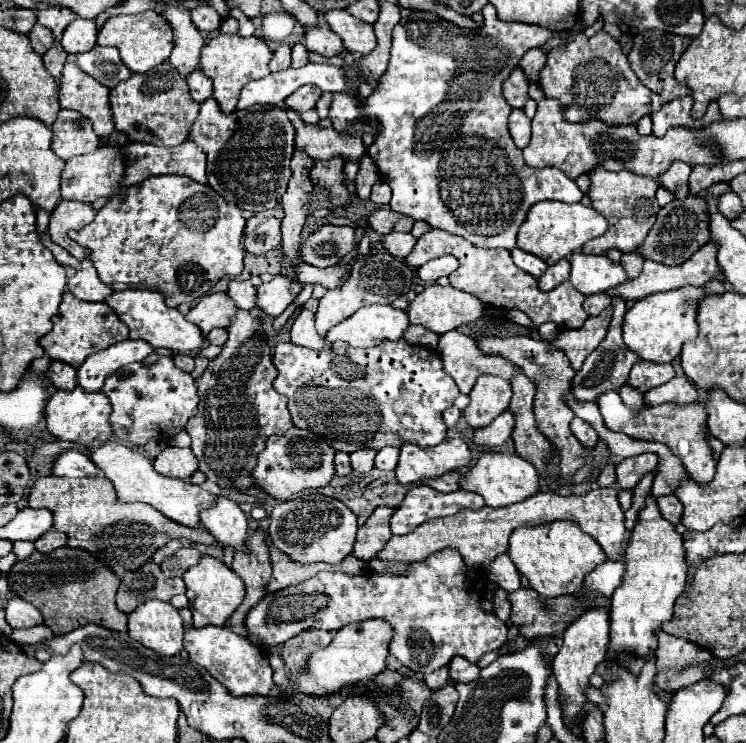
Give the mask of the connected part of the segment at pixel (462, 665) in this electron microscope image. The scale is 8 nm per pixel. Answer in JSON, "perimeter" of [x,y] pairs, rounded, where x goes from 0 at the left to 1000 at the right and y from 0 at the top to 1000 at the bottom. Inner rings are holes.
{"perimeter":[[[619,883],[606,886],[606,891],[601,894],[601,902],[603,902],[603,915],[609,921],[614,921],[614,918],[633,918],[633,915],[643,913],[643,899],[638,894],[627,891]]]}

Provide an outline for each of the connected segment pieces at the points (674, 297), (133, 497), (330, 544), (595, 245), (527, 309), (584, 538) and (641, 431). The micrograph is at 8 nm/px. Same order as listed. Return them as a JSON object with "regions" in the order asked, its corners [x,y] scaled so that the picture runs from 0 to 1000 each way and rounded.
{"regions":[[[[954,374],[946,385],[917,385],[898,393],[879,393],[855,406],[850,406],[836,425],[834,452],[842,471],[853,474],[858,482],[871,487],[901,487],[920,458],[930,458],[936,452],[936,412],[949,396],[971,396],[971,380]]],[[[126,595],[121,600],[121,619],[139,635],[139,641],[153,651],[153,659],[164,676],[196,676],[214,686],[228,700],[247,705],[247,708],[265,708],[268,705],[268,686],[284,678],[284,665],[252,646],[225,643],[206,633],[204,619],[190,614],[174,600],[158,595]]],[[[405,665],[394,673],[383,673],[367,681],[362,692],[359,719],[365,732],[397,756],[453,759],[472,743],[477,727],[477,692],[450,670],[429,665]]],[[[799,229],[791,231],[791,256],[788,264],[794,266],[794,277],[812,291],[812,296],[818,299],[815,310],[786,326],[780,331],[783,342],[812,342],[815,336],[826,334],[831,339],[853,339],[855,331],[863,326],[863,320],[869,318],[871,307],[879,299],[879,288],[885,285],[885,275],[879,272],[879,256],[885,253],[885,248],[869,237],[853,237],[853,234],[842,234],[839,229],[834,231],[810,231],[810,229]]],[[[579,307],[576,312],[566,315],[558,326],[558,334],[552,336],[552,342],[547,342],[544,353],[555,361],[566,358],[568,353],[587,347],[592,342],[606,342],[614,347],[617,361],[611,366],[603,369],[603,382],[619,393],[627,393],[633,398],[638,398],[646,409],[660,412],[660,415],[676,415],[676,417],[697,417],[702,420],[718,439],[729,436],[729,433],[743,433],[751,444],[775,444],[788,423],[780,415],[783,398],[769,390],[767,380],[753,380],[751,385],[745,385],[737,393],[727,393],[721,388],[721,380],[716,371],[705,369],[702,363],[697,363],[689,353],[681,336],[676,334],[665,334],[665,336],[649,336],[641,334],[630,326],[625,326],[622,320],[603,315],[598,310],[587,310]]],[[[759,700],[732,703],[721,708],[697,708],[684,719],[681,746],[694,770],[710,781],[710,789],[735,805],[777,794],[783,775],[791,773],[812,751],[812,746],[804,740],[804,732],[791,719],[783,719],[772,703]]],[[[815,528],[807,530],[802,538],[810,571],[820,581],[834,581],[850,592],[877,592],[893,598],[903,614],[914,619],[920,627],[922,638],[933,643],[933,649],[946,651],[954,646],[954,638],[960,633],[960,619],[957,608],[949,592],[949,579],[946,579],[946,549],[941,541],[925,541],[920,544],[903,544],[903,541],[890,541],[885,546],[863,546],[858,552],[842,549],[828,528]]]]}

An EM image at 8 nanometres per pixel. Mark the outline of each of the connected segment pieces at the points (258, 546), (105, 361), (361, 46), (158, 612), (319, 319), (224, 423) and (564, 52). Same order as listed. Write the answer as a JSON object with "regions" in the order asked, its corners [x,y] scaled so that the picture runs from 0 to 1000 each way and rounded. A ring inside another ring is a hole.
{"regions":[[[[343,711],[330,729],[332,743],[314,743],[314,756],[311,767],[327,781],[330,786],[330,802],[324,813],[316,818],[316,824],[308,832],[311,848],[319,853],[332,853],[327,845],[327,832],[351,802],[354,802],[354,783],[362,778],[362,748],[359,748],[359,732],[357,732],[357,719],[351,711]]],[[[166,458],[145,466],[142,471],[121,476],[105,495],[105,520],[118,528],[131,528],[139,520],[139,511],[158,495],[177,487],[190,487],[204,474],[209,471],[193,458]]],[[[440,13],[434,19],[434,27],[440,35],[458,51],[461,62],[475,73],[493,73],[504,62],[504,48],[496,32],[488,32],[485,27],[475,24],[464,13]]],[[[198,808],[172,826],[172,853],[212,883],[244,878],[244,832],[228,810]]],[[[504,336],[504,339],[496,339],[493,345],[483,347],[472,366],[469,366],[469,374],[448,388],[448,390],[440,390],[434,396],[434,401],[429,404],[429,412],[426,412],[426,420],[424,420],[424,441],[432,452],[437,452],[437,444],[453,433],[458,433],[458,428],[466,428],[472,425],[483,412],[491,412],[491,409],[525,409],[536,396],[544,396],[550,390],[550,380],[552,380],[552,361],[520,342],[517,336]]],[[[316,417],[306,441],[306,460],[298,474],[279,487],[276,501],[263,511],[265,520],[265,557],[252,565],[249,581],[257,590],[257,608],[268,619],[265,633],[295,657],[327,659],[338,654],[338,633],[343,614],[354,606],[354,595],[365,584],[381,584],[389,573],[386,538],[365,522],[370,495],[365,490],[362,468],[354,458],[351,436],[335,417]]],[[[810,40],[799,43],[794,51],[772,46],[767,57],[737,67],[732,89],[724,94],[724,118],[729,129],[756,140],[756,159],[764,164],[804,159],[820,170],[853,167],[863,153],[874,153],[887,143],[887,132],[866,118],[845,92],[831,57]]]]}

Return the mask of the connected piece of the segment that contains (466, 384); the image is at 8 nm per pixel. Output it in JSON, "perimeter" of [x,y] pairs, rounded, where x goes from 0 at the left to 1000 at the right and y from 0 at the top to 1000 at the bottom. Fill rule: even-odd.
{"perimeter":[[[598,447],[595,452],[590,452],[590,460],[587,460],[587,476],[592,479],[592,487],[595,487],[595,498],[611,511],[617,528],[622,530],[630,530],[635,514],[641,506],[646,503],[665,503],[665,506],[673,506],[678,511],[686,509],[689,503],[689,490],[684,490],[681,485],[670,482],[670,479],[649,479],[641,468],[638,468],[638,460],[635,455],[625,452],[625,450],[617,450],[617,447]]]}

